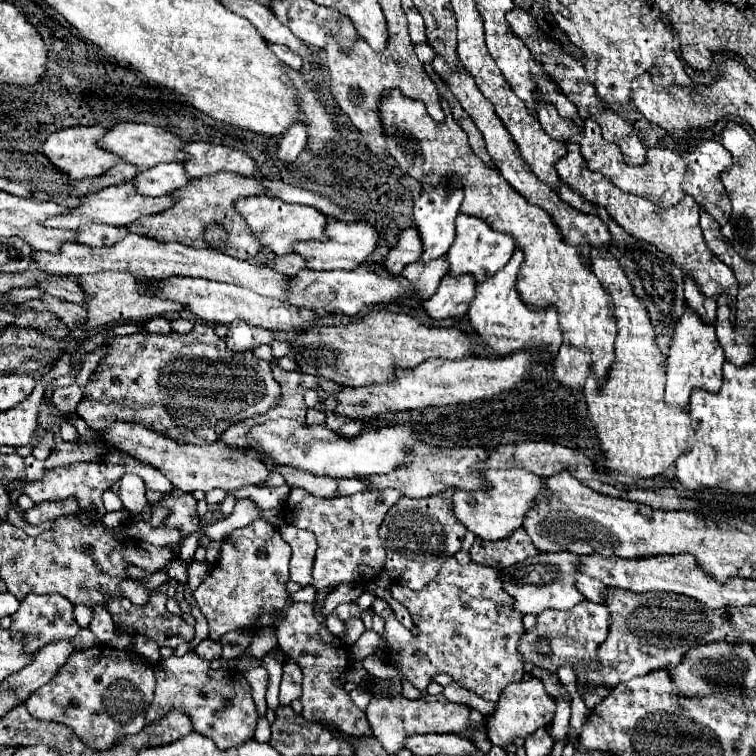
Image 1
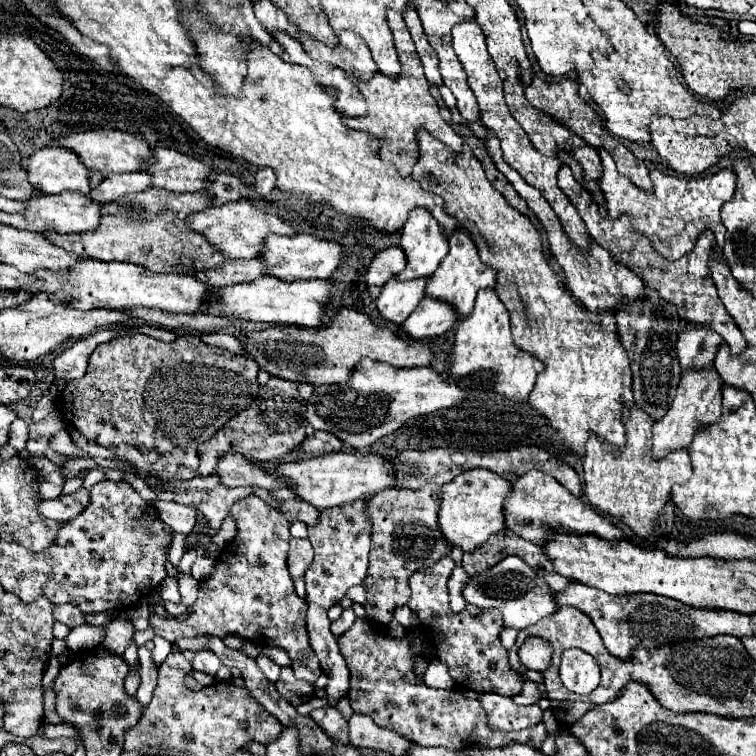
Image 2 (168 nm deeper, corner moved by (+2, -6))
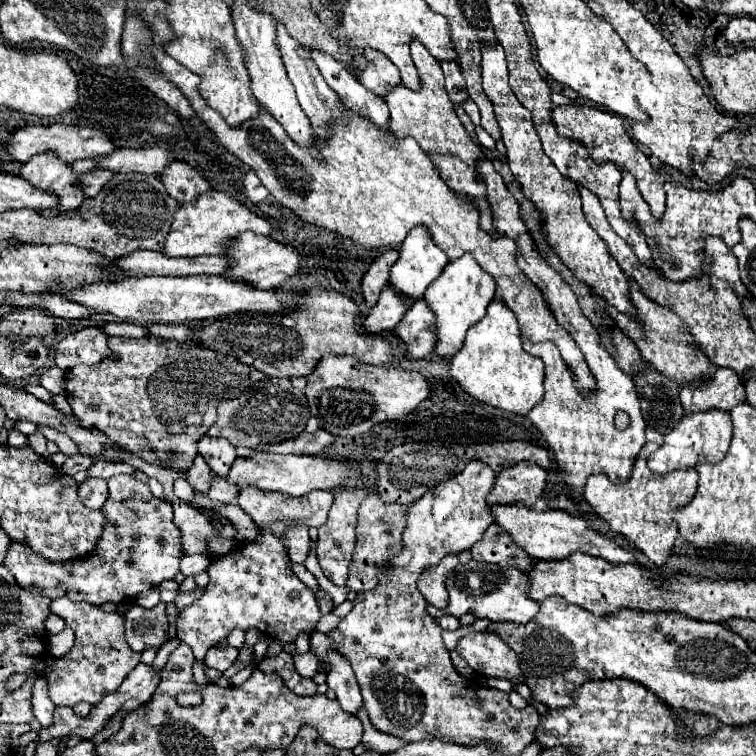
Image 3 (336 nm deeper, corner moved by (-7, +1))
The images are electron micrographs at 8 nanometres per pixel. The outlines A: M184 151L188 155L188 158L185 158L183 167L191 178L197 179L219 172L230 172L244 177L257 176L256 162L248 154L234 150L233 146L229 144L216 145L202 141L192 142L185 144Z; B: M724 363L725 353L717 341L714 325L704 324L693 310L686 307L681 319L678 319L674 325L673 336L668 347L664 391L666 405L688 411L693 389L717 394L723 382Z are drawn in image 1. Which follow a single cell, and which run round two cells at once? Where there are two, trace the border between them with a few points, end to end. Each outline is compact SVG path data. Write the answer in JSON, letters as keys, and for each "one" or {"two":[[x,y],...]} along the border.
{"A":"one","B":"one"}

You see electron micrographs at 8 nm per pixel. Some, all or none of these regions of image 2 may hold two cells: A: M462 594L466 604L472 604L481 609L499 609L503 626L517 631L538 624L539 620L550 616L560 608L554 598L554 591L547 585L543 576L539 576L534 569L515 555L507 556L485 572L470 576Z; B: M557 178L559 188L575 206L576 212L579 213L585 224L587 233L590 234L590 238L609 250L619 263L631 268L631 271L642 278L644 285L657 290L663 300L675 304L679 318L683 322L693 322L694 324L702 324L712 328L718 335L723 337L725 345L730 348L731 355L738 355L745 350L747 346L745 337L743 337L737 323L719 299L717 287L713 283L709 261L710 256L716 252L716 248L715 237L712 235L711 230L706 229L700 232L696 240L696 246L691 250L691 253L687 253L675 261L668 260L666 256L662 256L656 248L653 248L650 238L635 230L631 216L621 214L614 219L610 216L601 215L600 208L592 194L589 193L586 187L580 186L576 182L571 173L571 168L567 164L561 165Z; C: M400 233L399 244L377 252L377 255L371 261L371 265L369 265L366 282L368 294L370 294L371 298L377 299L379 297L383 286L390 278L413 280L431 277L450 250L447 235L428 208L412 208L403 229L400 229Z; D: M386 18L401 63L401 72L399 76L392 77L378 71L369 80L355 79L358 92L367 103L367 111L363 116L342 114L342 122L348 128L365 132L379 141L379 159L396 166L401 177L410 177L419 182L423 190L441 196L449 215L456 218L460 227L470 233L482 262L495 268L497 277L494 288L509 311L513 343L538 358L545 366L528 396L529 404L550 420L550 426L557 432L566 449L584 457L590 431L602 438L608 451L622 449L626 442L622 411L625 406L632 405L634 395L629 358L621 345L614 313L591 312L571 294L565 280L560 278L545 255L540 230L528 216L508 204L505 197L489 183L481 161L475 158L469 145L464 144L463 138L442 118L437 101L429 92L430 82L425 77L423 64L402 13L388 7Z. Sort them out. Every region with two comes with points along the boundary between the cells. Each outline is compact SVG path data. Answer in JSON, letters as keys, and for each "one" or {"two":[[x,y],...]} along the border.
{"A":"one","B":"one","C":{"two":[[397,245],[402,248],[406,256],[406,264],[395,276]]},"D":{"two":[[463,143],[458,152],[454,151],[421,126],[415,132],[417,155],[410,176]]}}

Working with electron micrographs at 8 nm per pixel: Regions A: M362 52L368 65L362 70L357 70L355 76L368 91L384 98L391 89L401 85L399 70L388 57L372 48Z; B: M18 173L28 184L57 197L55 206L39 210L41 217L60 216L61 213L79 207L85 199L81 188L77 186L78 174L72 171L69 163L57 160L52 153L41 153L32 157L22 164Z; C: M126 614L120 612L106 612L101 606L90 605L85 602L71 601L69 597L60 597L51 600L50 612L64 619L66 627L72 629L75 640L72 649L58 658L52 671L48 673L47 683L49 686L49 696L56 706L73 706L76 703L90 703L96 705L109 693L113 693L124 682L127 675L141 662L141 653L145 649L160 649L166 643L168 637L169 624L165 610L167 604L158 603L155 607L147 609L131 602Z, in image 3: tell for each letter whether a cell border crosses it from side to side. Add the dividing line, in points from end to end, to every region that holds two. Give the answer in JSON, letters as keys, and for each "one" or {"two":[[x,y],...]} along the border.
{"A":"one","B":"one","C":{"two":[[123,615],[124,638],[140,654]]}}

